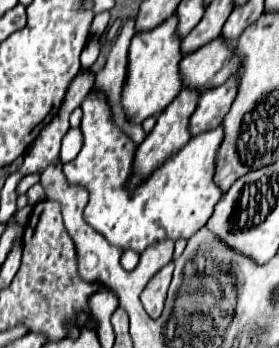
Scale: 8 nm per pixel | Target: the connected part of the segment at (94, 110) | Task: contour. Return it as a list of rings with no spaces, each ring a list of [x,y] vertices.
[[[88,94],[82,102],[82,110],[84,116],[80,130],[84,134],[84,146],[72,162],[62,164],[62,172],[70,184],[80,184],[88,190],[90,200],[84,208],[84,220],[96,232],[100,232],[110,244],[140,254],[162,240],[188,240],[210,220],[214,206],[222,196],[212,180],[216,150],[224,136],[220,126],[190,138],[190,142],[176,156],[166,160],[160,170],[156,170],[134,192],[128,192],[124,182],[130,176],[130,162],[136,146],[114,126],[110,108],[102,94]]]

